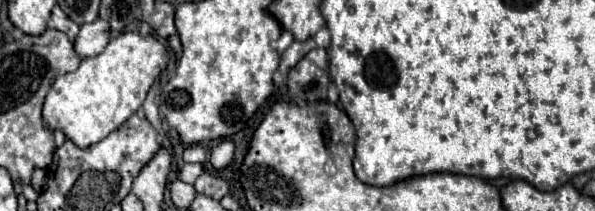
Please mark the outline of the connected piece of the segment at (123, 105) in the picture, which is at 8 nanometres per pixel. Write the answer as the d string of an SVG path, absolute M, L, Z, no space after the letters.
M124 32L110 40L102 54L84 58L78 70L56 78L44 102L44 126L62 130L66 140L78 148L90 148L118 130L144 102L150 86L168 64L166 48L154 38L142 38L138 32Z

